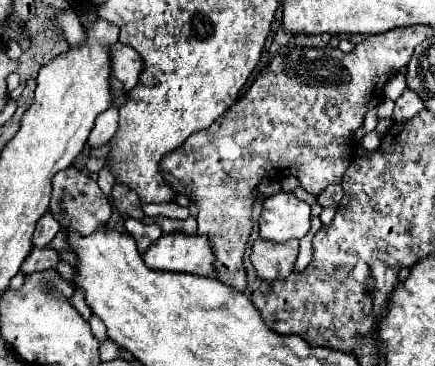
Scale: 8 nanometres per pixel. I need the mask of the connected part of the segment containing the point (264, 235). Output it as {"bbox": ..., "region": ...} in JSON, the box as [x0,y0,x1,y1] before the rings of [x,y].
{"bbox":[259,193,311,243],"region":[[[275,193],[263,201],[259,217],[259,237],[273,243],[301,239],[311,223],[311,207],[299,201],[293,193]]]}

